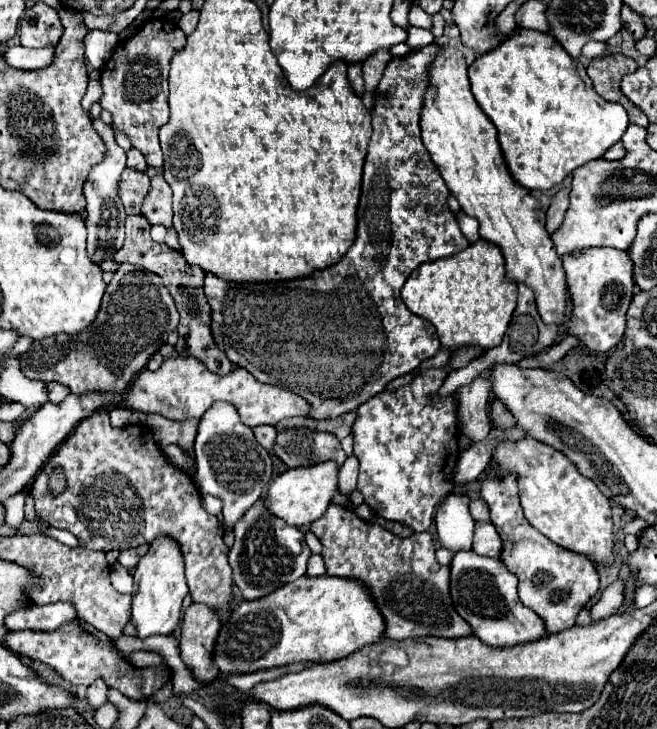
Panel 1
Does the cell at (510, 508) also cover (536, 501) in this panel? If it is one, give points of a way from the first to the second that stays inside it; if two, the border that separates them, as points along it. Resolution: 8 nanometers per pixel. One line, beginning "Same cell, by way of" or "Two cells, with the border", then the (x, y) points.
Two cells, with the border (502, 472), (513, 472), (518, 475), (519, 499), (524, 516), (528, 519), (528, 522), (538, 532), (546, 536), (548, 540), (564, 549)

